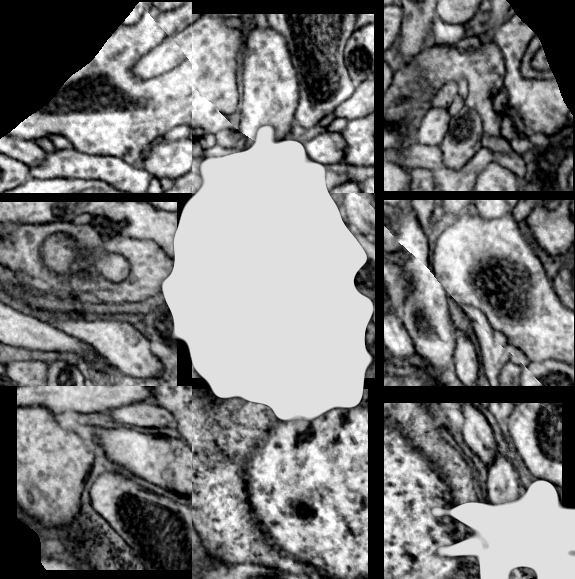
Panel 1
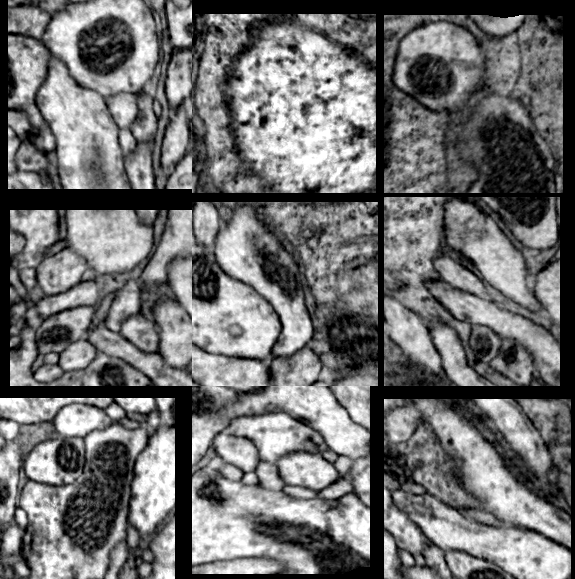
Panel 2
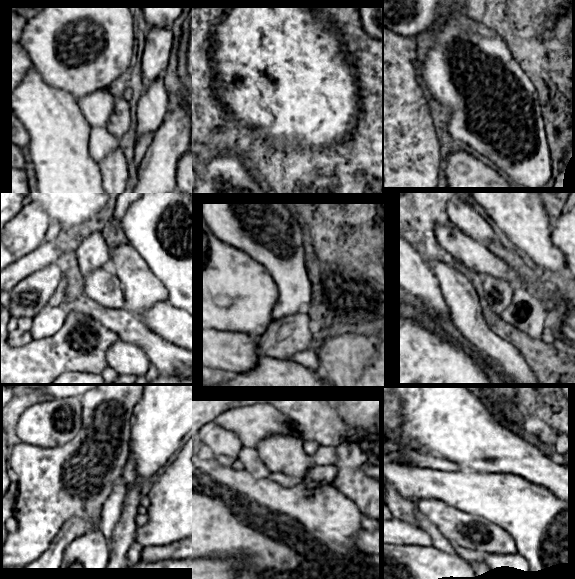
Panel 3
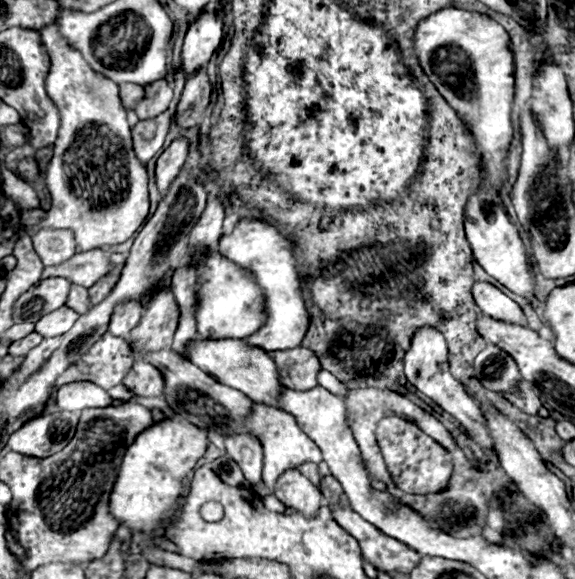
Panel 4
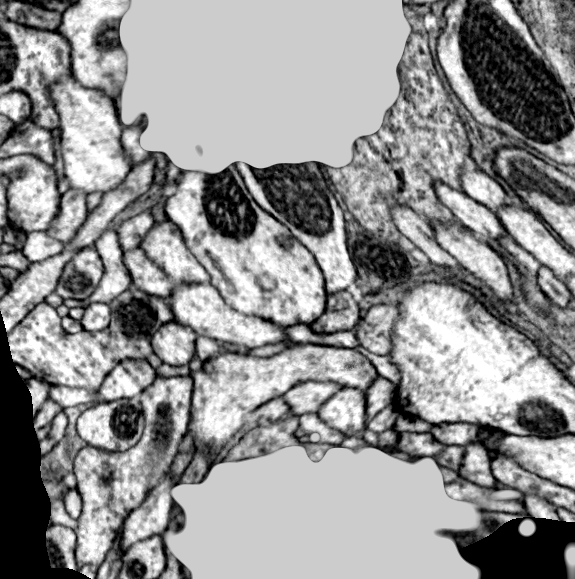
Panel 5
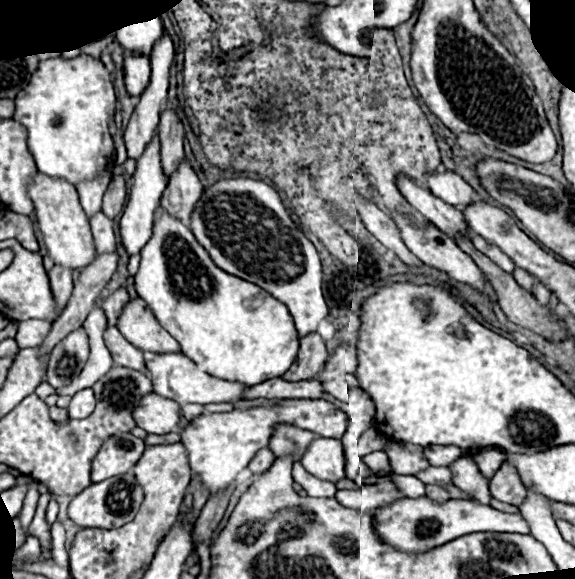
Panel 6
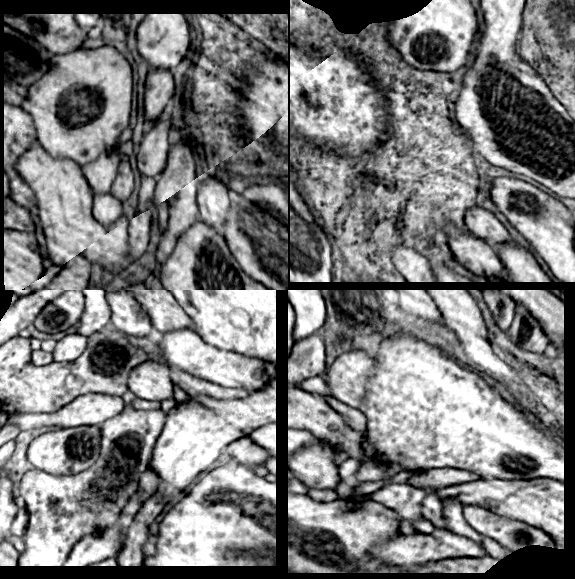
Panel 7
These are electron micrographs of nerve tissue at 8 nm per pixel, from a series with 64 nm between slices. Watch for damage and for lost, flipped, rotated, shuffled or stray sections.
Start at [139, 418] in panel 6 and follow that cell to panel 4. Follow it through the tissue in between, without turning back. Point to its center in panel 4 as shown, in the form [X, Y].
[143, 379]

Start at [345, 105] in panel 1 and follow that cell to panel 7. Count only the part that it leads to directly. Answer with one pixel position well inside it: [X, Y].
[89, 410]

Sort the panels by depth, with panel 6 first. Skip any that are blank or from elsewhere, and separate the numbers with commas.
6, 5, 7, 3, 2, 1, 4

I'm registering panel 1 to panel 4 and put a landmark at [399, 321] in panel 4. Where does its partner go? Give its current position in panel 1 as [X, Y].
[170, 358]

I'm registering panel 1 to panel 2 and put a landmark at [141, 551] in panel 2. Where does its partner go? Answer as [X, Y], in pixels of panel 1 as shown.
[251, 23]

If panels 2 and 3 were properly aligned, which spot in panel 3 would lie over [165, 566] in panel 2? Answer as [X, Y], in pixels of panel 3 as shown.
[167, 515]

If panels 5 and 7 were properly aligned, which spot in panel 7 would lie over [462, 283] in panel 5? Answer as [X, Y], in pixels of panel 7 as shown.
[431, 324]

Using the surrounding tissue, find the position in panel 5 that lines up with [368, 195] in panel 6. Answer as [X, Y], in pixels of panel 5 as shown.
[390, 184]

